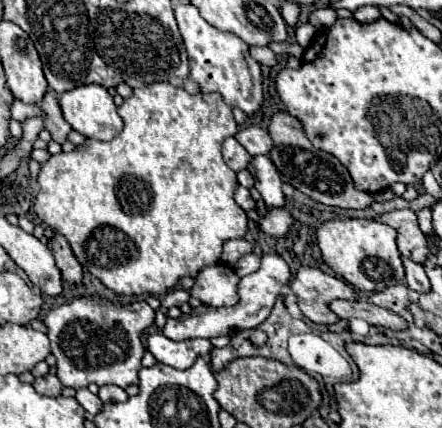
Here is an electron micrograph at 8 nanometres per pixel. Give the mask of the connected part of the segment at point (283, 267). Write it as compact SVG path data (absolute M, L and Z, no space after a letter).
M263 255L259 271L255 271L247 277L241 277L241 281L237 285L237 293L241 299L237 305L221 307L221 309L201 305L197 309L191 309L189 315L183 315L179 319L167 319L167 323L163 327L163 335L173 341L185 341L185 339L195 339L195 337L211 339L211 337L219 337L219 335L231 335L237 331L245 331L245 329L255 329L269 317L273 303L275 303L277 295L283 291L283 287L287 285L289 277L291 277L289 265L279 255Z

